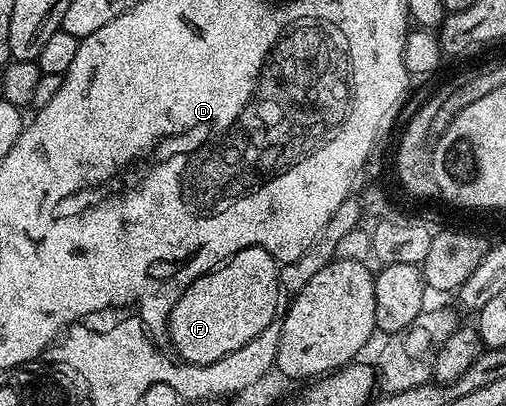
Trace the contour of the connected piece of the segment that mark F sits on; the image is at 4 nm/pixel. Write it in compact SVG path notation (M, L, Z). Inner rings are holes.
M245 248L211 272L194 278L169 315L170 344L186 364L217 362L272 326L278 316L279 295L279 263L265 248Z

